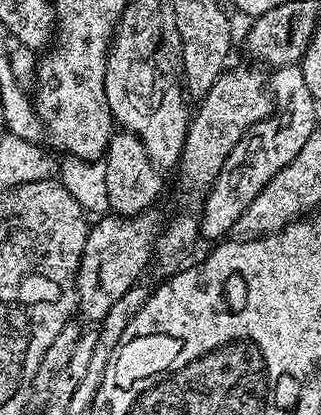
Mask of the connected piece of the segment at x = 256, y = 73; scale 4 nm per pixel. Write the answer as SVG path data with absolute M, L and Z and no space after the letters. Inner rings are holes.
M233 64L225 68L214 87L210 87L208 94L199 100L200 107L191 114L178 166L182 188L193 189L199 195L207 194L222 171L230 151L234 151L236 144L262 119L273 113L274 102L266 73L264 77L265 70L248 64Z

